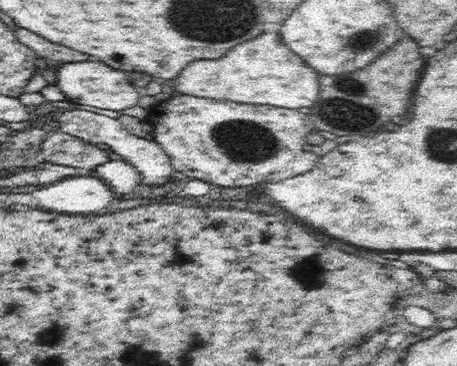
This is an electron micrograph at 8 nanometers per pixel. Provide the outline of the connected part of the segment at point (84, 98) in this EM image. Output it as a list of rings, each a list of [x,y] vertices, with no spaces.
[[[102,62],[61,63],[55,70],[56,86],[65,98],[76,104],[95,106],[102,110],[126,110],[138,104],[141,91],[124,78],[124,72],[118,72]]]

